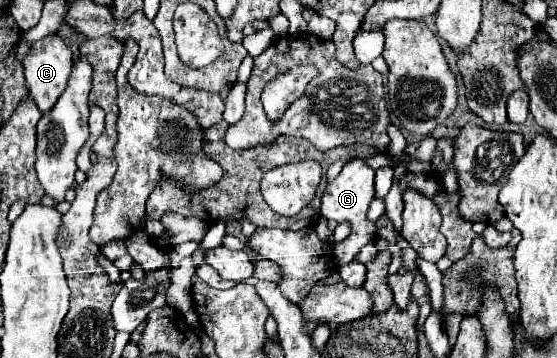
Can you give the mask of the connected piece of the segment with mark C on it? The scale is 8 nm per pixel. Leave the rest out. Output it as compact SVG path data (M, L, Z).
M49 34L31 46L29 54L23 60L23 72L25 72L25 84L31 92L31 96L35 98L41 114L47 114L55 106L59 96L65 92L67 82L71 78L73 64L75 64L75 60L73 60L71 48L57 34Z

